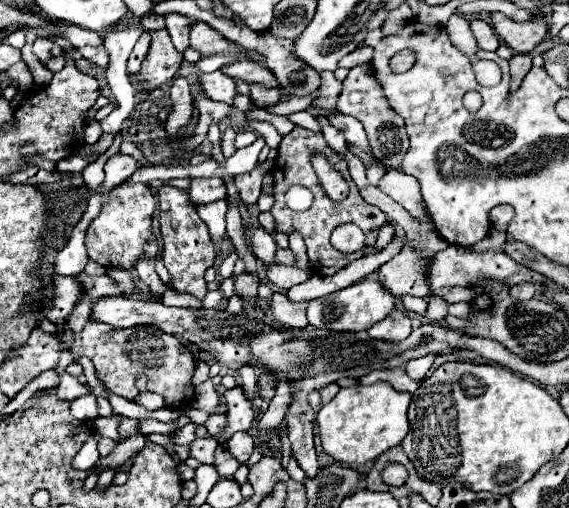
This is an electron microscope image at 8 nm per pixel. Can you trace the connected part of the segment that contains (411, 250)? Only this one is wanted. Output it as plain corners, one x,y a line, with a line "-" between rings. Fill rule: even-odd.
346,144
344,158
346,158
346,162
348,162
350,176
352,176
352,180
356,182
356,186
358,186
360,194
364,196
364,200
370,202
370,204
374,204
374,206
378,206
378,208
388,216
390,222
398,224
398,226
406,232
406,238
408,238
408,244
404,244
404,248
402,248
392,260
388,260
386,264
380,266
380,270
378,270
378,280
380,280
380,284
382,284
392,296
406,296
406,294
410,294
410,296
428,296
430,290
428,290
428,284
426,284
424,266
428,264
428,260
430,260
436,252
448,248
450,244
438,234
438,230
436,230
432,224
418,222
418,220
412,218
398,202
394,202
390,196
386,196
380,188
370,186
368,180
366,180
366,166
364,166
364,162
350,150
350,144

